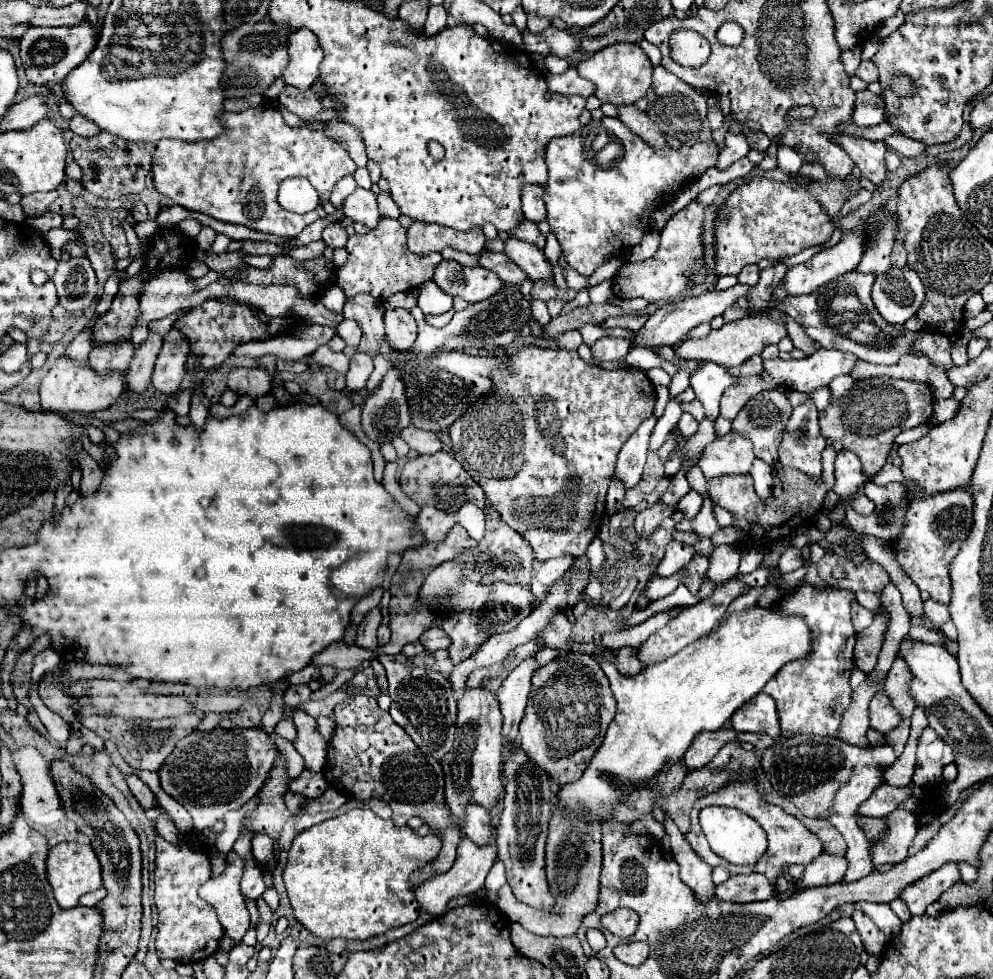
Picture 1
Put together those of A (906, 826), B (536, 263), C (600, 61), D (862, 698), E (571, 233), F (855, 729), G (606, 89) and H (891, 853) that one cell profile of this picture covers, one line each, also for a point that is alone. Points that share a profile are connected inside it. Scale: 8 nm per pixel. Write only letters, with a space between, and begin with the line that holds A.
A H
B
C G
D F
E

